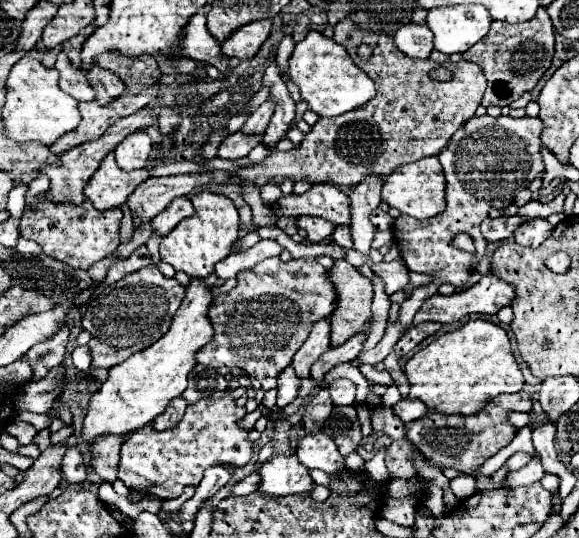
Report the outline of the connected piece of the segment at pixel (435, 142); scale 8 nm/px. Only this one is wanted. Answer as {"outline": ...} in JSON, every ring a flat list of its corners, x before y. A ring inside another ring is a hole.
{"outline":[[342,19,336,23,334,27,334,39,344,45,352,57,352,61,364,69,368,73,368,77,376,83,376,95,364,105,364,107,356,107,336,119,318,119,318,123,304,135,302,143,296,145,290,151,274,151,270,153,262,163,256,165,248,165,248,167,238,167,236,175,228,175,228,171,212,171,210,173,194,173,194,175,170,175,170,177,150,177,144,183,140,183,135,191,129,196,127,203,134,215,136,225,148,219,154,219,158,213,162,213,168,203,180,195,190,195,194,189,198,187,206,187,208,183,256,183,258,187,264,187,266,183,276,183,280,185,282,181,290,179,290,181,310,181,310,183,332,183,332,185,340,185,340,187,354,187,358,183,362,183,366,177,380,177,380,175,390,175,394,171,394,167,404,165,404,163,412,163,416,159,422,157,430,157,430,155,438,155,444,145,448,143,448,139,454,135,456,129,460,129,474,113,476,107,482,101,484,89,486,89,486,77,480,65,476,63,468,63,468,61,446,61,442,63,442,67,452,71,452,79,450,81,436,81,430,77,430,71,440,67,438,63,430,61,430,59,414,59,404,55,396,45,392,35,376,35,372,31,360,31,354,27,354,23,350,19],[368,43,372,47,372,57,368,61,362,61,356,55,358,45]]}

